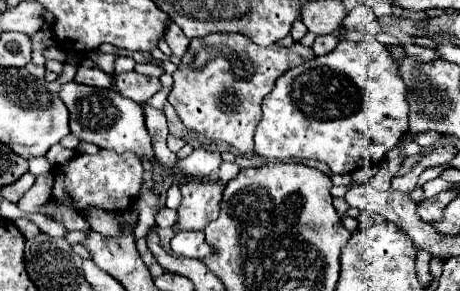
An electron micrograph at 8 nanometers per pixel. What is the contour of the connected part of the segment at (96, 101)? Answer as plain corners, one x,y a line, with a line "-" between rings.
74,81
66,83
62,87
60,97
70,111
70,133
76,135
80,141
94,143
100,149
112,149
116,153
132,151
138,159
150,161
152,163
152,179
158,185
162,185
166,177
172,177
174,185
182,185
186,181
192,181
178,167
164,169
158,163
158,159
154,157
152,139
150,139
148,129
144,125
144,111
136,101
128,101
118,91
112,91
112,89
108,89
108,91
106,89
96,89
96,87
88,87
88,85
78,85

